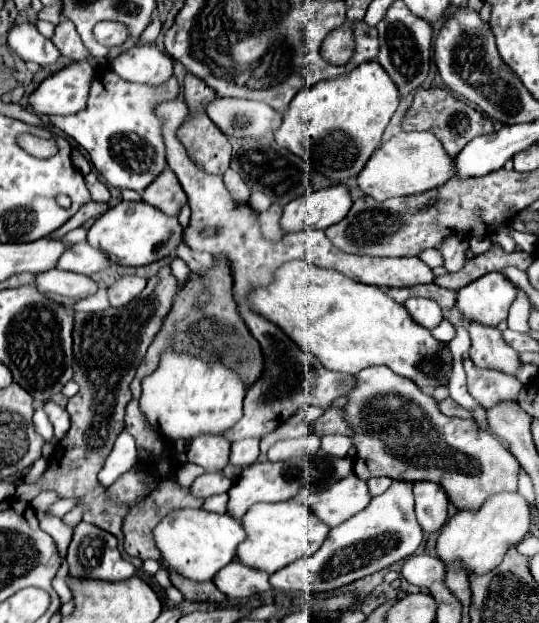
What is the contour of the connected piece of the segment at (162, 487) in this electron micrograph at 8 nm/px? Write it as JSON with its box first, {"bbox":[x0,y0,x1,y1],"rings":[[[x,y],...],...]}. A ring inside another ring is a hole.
{"bbox":[123,479,203,559],"rings":[[[165,479],[165,483],[159,483],[159,487],[149,495],[149,499],[143,499],[141,503],[137,503],[137,507],[133,507],[133,511],[129,511],[129,515],[123,521],[123,533],[125,533],[125,551],[133,557],[141,557],[141,559],[159,559],[159,549],[153,543],[153,527],[173,509],[179,507],[195,507],[199,509],[203,505],[201,499],[189,495],[187,487],[181,487],[177,481],[169,481]]]}

